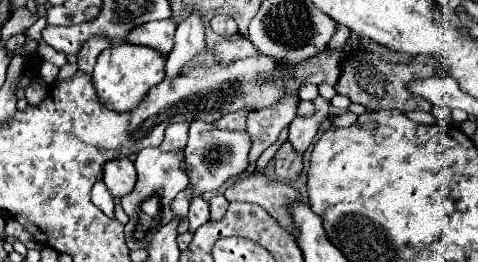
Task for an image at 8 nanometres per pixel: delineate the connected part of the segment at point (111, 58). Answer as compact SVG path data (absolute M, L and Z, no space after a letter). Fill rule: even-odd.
M116 43L108 49L104 49L94 65L92 73L92 83L98 93L100 103L108 107L110 111L122 113L122 111L132 111L138 107L140 101L144 101L144 95L150 93L152 87L156 87L164 79L164 63L166 59L148 47L140 45L130 45L130 43Z

